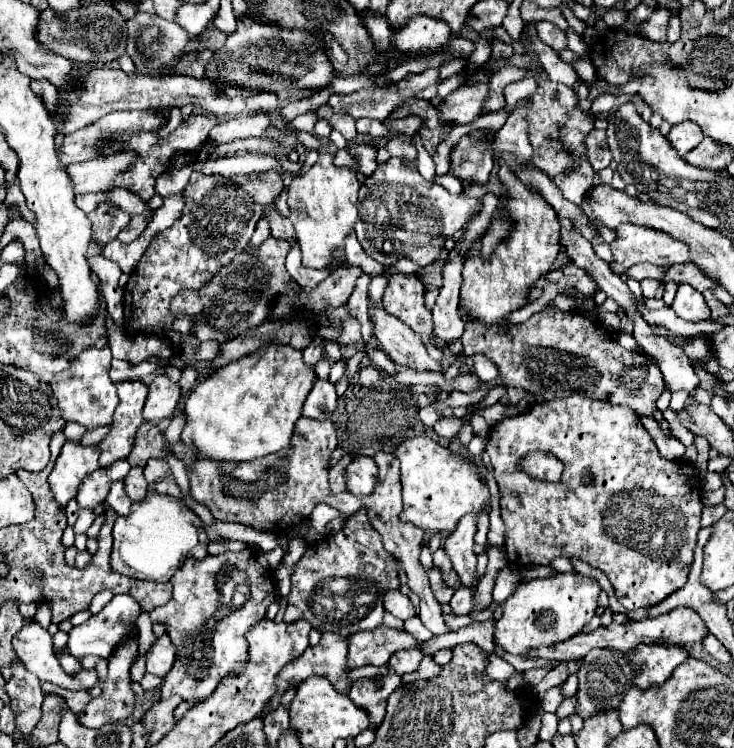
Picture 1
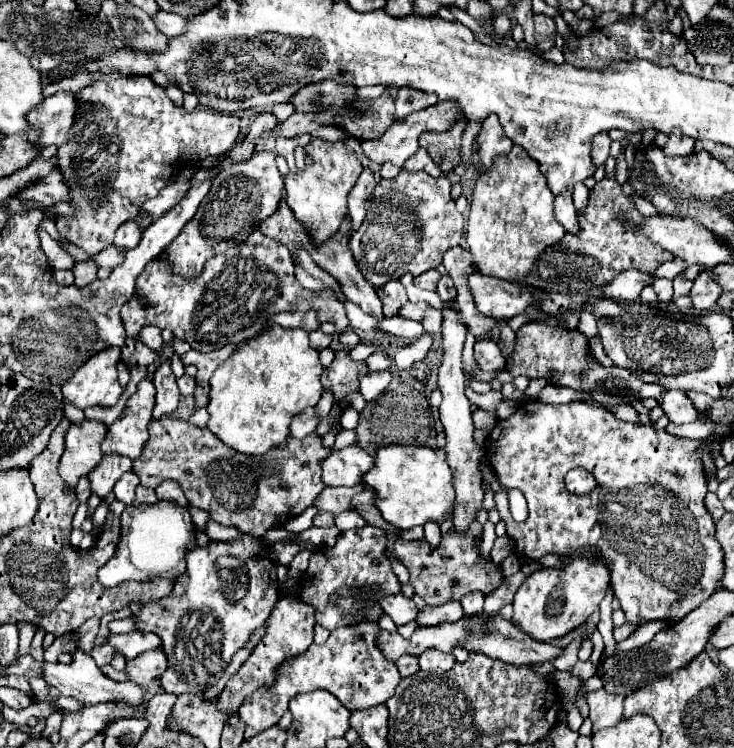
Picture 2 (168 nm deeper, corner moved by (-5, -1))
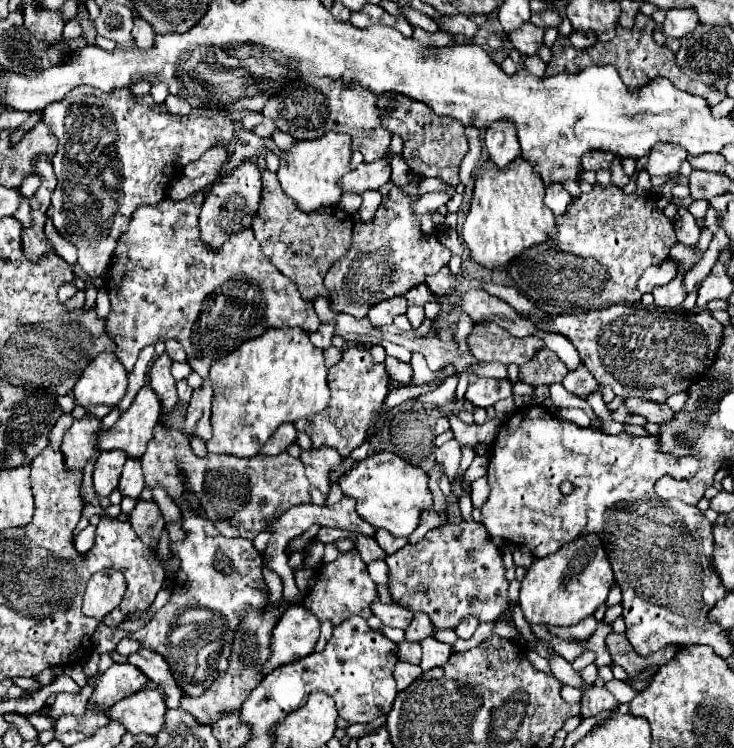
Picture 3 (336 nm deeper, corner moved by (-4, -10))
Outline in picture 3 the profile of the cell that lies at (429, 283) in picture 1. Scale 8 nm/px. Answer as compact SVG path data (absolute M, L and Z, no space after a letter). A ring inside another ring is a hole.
M420 284L420 286L414 286L408 294L406 294L406 300L410 302L410 304L426 304L428 300L432 300L432 298L436 298L424 284Z

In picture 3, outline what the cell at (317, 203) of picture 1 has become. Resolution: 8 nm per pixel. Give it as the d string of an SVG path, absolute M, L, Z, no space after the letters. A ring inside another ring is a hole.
M328 132L322 138L300 140L288 150L280 150L280 166L278 166L278 182L286 196L294 200L294 204L302 206L306 212L314 212L324 206L336 206L342 196L342 188L336 184L346 172L350 172L350 136L340 132Z

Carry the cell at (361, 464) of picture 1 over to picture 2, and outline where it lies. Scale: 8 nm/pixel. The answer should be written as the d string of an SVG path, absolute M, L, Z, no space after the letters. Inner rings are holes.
M357 445L345 447L341 451L331 451L331 455L321 463L323 481L331 487L355 487L363 483L363 473L373 465L373 459Z

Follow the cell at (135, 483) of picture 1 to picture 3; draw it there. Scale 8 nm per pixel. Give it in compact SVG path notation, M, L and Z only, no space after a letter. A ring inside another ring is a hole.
M138 500L134 512L130 514L130 524L134 528L134 532L138 534L138 538L152 550L156 550L162 528L164 528L164 518L158 510L156 502L144 502Z

